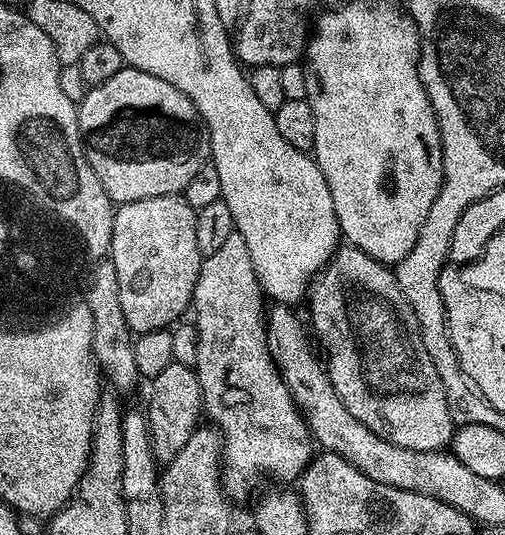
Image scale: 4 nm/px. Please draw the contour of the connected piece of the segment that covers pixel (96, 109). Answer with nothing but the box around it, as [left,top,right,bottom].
[77,67,211,205]

